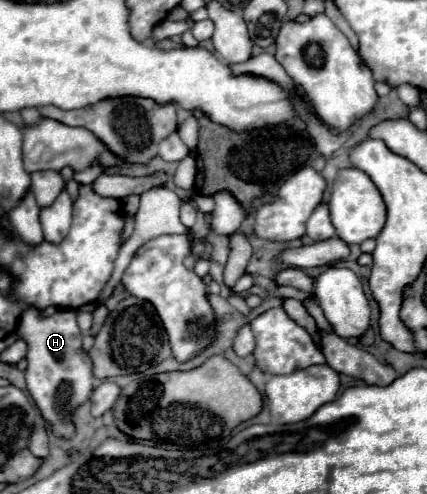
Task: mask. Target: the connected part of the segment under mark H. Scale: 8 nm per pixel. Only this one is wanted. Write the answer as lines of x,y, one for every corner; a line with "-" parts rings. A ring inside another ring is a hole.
28,309
20,317
18,335
28,343
26,387
36,401
42,417
50,423
52,433
62,439
72,439
76,433
72,413
86,403
94,389
92,359
82,351
82,331
76,325
76,311
58,309
54,315
40,319
36,309

